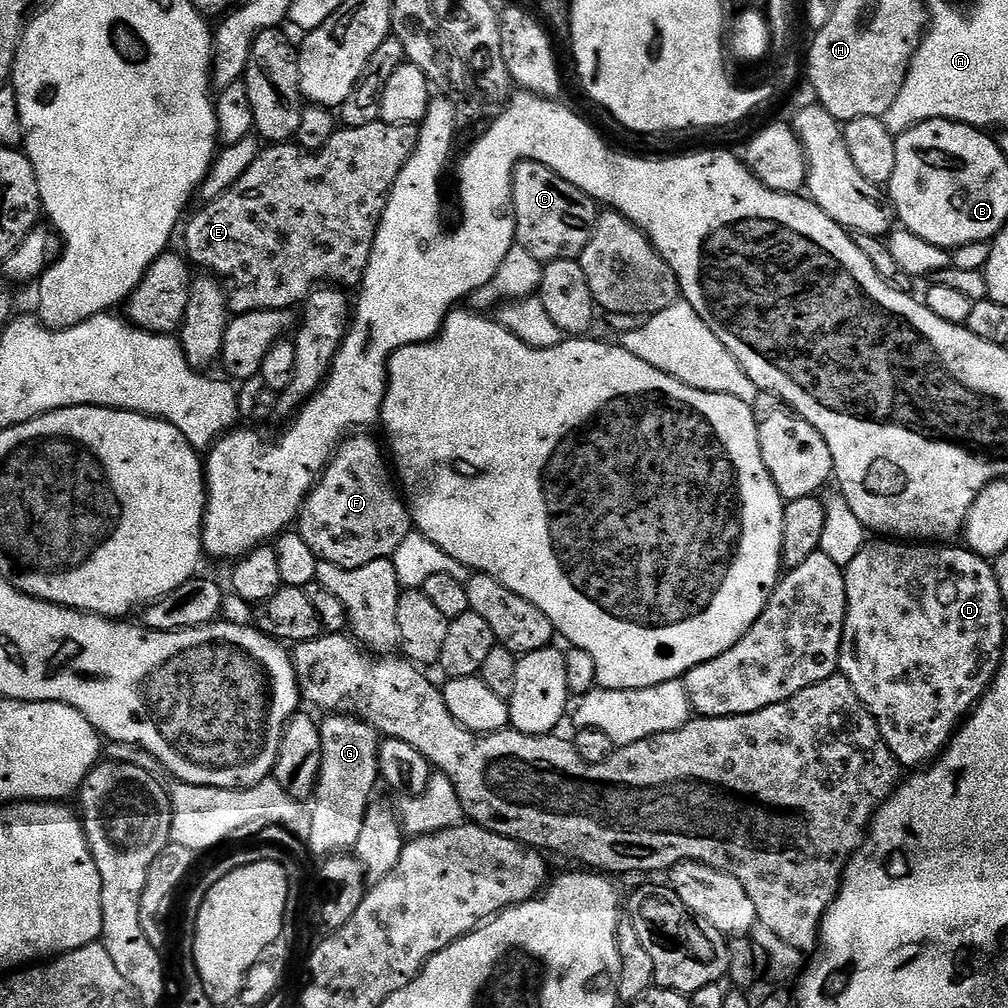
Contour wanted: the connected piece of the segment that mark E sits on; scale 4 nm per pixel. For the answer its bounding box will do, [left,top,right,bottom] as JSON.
[182,119,420,314]

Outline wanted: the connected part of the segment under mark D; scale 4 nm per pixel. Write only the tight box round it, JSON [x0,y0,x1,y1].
[838,538,1006,770]

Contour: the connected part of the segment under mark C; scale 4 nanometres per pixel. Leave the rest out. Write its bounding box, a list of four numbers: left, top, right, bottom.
[512,160,598,262]

